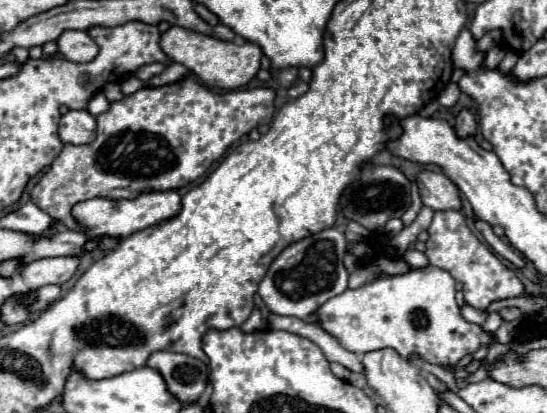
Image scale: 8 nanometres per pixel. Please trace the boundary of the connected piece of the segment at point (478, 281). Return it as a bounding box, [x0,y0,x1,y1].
[425,211,523,309]

